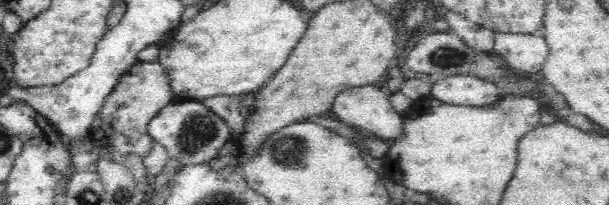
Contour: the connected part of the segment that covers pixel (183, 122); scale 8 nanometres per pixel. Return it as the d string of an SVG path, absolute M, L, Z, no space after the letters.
M187 99L175 100L171 104L163 107L157 114L157 117L154 117L149 122L148 132L157 143L160 143L167 150L169 158L179 161L184 167L209 163L219 155L219 150L222 149L228 141L235 139L227 120L205 106L203 102Z

